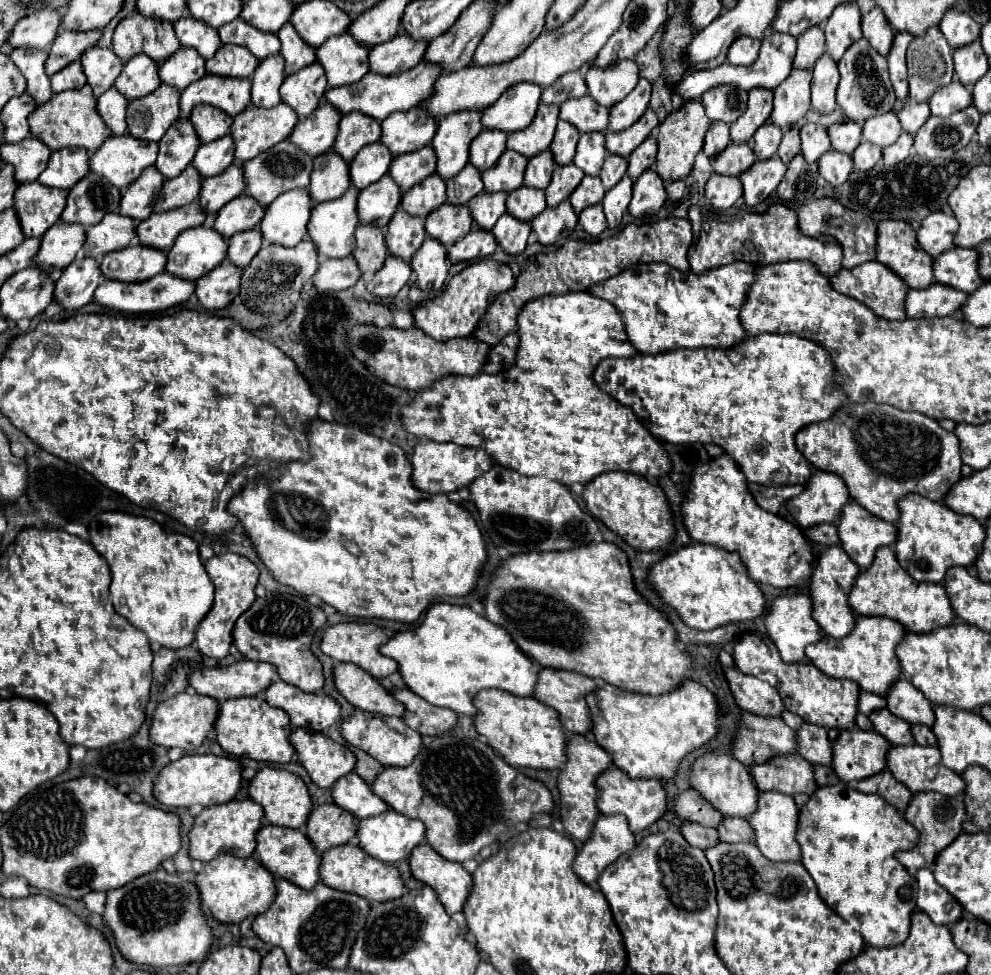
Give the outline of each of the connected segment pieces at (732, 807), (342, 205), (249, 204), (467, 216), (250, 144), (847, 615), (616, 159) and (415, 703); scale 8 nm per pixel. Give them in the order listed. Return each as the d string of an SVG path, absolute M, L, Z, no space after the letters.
M719 750L707 752L695 760L693 770L689 772L689 786L693 790L697 790L723 816L747 818L757 808L759 790L757 790L751 774L749 774L749 768L739 764L731 754L723 754Z
M351 186L343 198L313 206L307 228L321 256L345 258L353 252L353 236L359 224L355 212L357 196L359 190Z
M241 194L235 200L227 202L217 212L215 230L221 236L231 238L237 232L245 232L245 230L259 226L263 216L265 216L263 204L255 204L255 200L251 200L247 194Z
M445 202L443 206L439 206L439 210L431 212L425 218L425 230L431 238L443 242L443 246L449 250L459 238L463 238L473 226L471 220L471 212L467 208L467 204L455 206Z
M283 102L275 108L249 106L233 118L231 134L235 140L235 160L247 162L289 138L297 120L295 110Z
M829 546L817 556L813 564L813 574L809 580L809 598L813 602L813 616L821 632L831 638L847 636L847 632L851 632L855 626L855 612L847 604L847 598L857 574L859 566L853 564L853 560L843 552L841 546Z
M609 154L605 158L605 164L603 164L601 172L599 172L599 178L603 180L605 190L611 190L619 182L619 178L625 176L625 172L627 172L627 158Z
M397 688L391 692L391 696L405 706L403 722L423 736L439 736L451 730L457 722L455 712L425 702L423 698L411 694L409 688Z

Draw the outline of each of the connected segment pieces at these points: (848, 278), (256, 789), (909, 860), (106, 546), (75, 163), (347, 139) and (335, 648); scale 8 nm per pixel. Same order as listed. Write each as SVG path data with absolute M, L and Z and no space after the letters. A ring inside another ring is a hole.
M865 262L865 264L851 268L851 270L841 268L835 276L829 278L829 282L831 282L831 288L839 290L845 296L851 296L851 298L863 302L879 318L887 318L887 320L903 320L905 318L905 306L903 304L905 304L907 286L895 272L889 272L889 268L885 268L879 262Z
M265 766L249 782L249 798L263 806L263 814L269 824L305 832L305 822L307 822L307 816L309 816L313 804L311 804L307 786L303 784L303 780L299 776L295 776L287 770L275 770L275 768Z
M919 792L911 798L907 810L905 810L905 820L915 826L919 832L919 844L911 848L909 852L897 852L895 858L907 868L907 870L919 870L919 868L931 868L935 864L935 856L949 846L961 832L961 824L967 820L967 812L963 810L963 800L959 796L943 796L939 792ZM923 810L931 810L923 814Z
M103 512L95 516L89 524L89 542L107 560L113 580L111 580L111 602L115 610L127 618L135 628L143 630L147 638L165 648L185 648L195 638L197 624L205 618L213 604L213 584L199 558L197 542L178 532L168 532L155 520L133 516L125 512Z
M83 148L53 150L39 182L45 186L69 190L89 172L89 152Z
M349 112L339 122L339 134L333 150L339 152L347 162L351 162L357 152L373 142L379 142L381 122L373 120L363 112Z
M347 622L347 624L329 626L329 628L323 632L323 638L321 638L321 642L319 642L319 648L321 648L323 654L331 656L333 660L357 664L359 668L363 668L365 672L369 672L373 678L381 678L381 676L387 676L387 674L397 672L395 660L385 658L385 656L379 652L379 646L381 646L383 642L387 642L387 636L381 632L379 626L375 626L375 624L355 624L355 622Z

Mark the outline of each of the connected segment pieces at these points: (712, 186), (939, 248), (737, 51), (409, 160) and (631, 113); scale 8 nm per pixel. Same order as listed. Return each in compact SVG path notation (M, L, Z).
M711 174L705 188L705 198L715 210L727 210L737 202L737 198L741 198L741 192L743 192L743 186L739 178L731 180L727 176Z
M933 212L931 216L923 218L923 222L917 230L919 246L929 256L935 258L935 256L939 256L941 252L945 252L953 246L955 230L957 230L957 220L951 214Z
M739 36L739 40L735 40L735 44L731 44L727 60L733 66L749 66L757 60L759 56L759 46L761 40L751 40L751 36Z
M431 146L421 148L419 152L397 156L389 168L389 174L403 190L409 190L413 184L419 184L433 172L435 172L435 152L431 152Z
M641 78L637 88L633 92L629 92L627 98L623 98L619 104L615 104L611 108L609 130L619 132L619 130L633 126L643 116L643 112L647 110L649 98L651 98L651 84L649 84L649 80Z

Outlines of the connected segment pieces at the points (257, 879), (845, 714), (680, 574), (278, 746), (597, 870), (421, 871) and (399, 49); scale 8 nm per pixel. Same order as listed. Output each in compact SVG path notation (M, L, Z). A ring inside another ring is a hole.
M219 854L215 860L207 862L195 876L195 886L199 888L201 908L221 924L239 924L245 918L267 912L275 900L275 880L269 870L255 858L237 858L231 854Z
M743 634L739 642L733 646L733 662L735 668L743 674L755 676L763 682L769 682L773 688L777 688L785 708L797 716L801 716L805 722L823 726L823 728L855 728L855 716L857 716L857 698L859 698L859 686L851 680L835 680L819 672L811 662L793 662L785 664L779 658L779 652L773 644L767 644L759 636Z
M687 544L669 552L661 562L649 568L647 582L659 598L671 606L689 628L695 630L715 630L729 622L755 620L767 606L763 592L757 582L747 576L739 556L709 544Z
M263 696L253 698L233 698L219 704L217 718L215 718L215 740L217 744L233 756L247 756L259 762L271 762L271 764L287 764L291 762L291 756L295 754L289 734L289 716L283 714L279 708L273 708L265 702Z
M599 816L589 840L577 852L573 872L585 882L593 884L597 876L615 862L621 854L635 848L635 836L631 834L625 816Z
M419 844L411 850L409 868L415 880L435 890L447 914L461 912L467 892L473 886L473 878L459 862L443 860L443 856L439 856L429 844Z
M399 32L391 42L377 44L369 52L369 64L371 72L377 74L399 74L423 60L423 52L427 50L427 44L423 40L411 40L407 32Z

